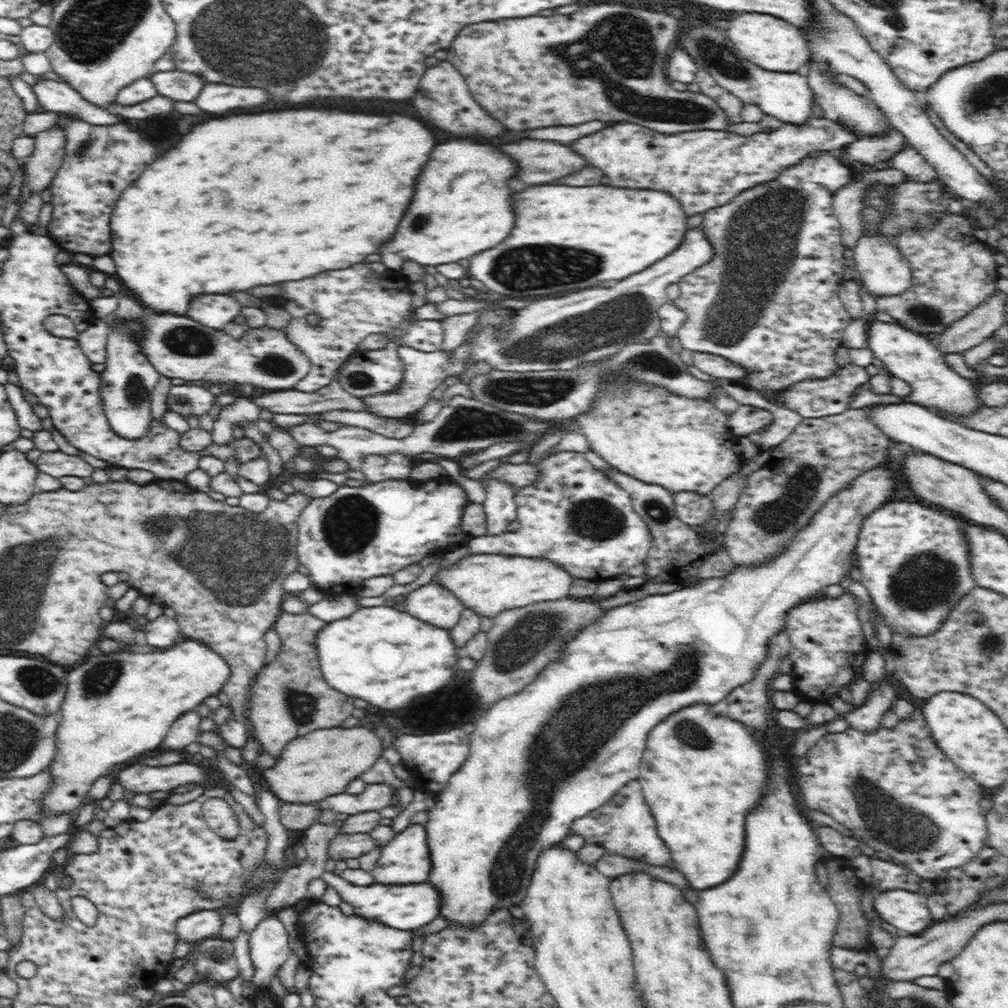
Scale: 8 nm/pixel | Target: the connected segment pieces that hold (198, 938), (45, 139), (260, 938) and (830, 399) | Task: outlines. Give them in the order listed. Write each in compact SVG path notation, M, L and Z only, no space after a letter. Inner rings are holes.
M218 909L196 911L178 920L176 936L179 942L186 939L188 946L196 943L205 943L210 938L220 934L224 926L224 915Z
M51 126L39 132L30 156L27 156L25 171L31 191L50 188L65 155L65 132L58 126Z
M268 916L247 934L247 943L253 966L253 984L269 987L291 953L286 928L276 916Z
M848 363L830 377L816 377L814 380L802 380L791 385L780 394L782 406L798 412L804 419L820 419L823 416L837 415L844 412L846 404L857 395L858 386L869 382L868 373L863 366Z

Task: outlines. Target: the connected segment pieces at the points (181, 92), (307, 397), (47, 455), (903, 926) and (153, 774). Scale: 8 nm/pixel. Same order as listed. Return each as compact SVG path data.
M154 70L147 78L154 85L158 95L174 102L194 102L200 87L206 83L196 75L179 71L157 72Z
M337 377L317 391L301 390L300 388L270 391L263 395L248 398L256 406L271 413L322 415L334 408L346 410L364 410L360 398L347 393L341 387Z
M60 450L42 452L35 462L40 472L59 479L63 476L88 478L94 474L94 467L81 457L65 454Z
M893 888L875 896L874 910L879 918L899 929L899 935L920 934L932 924L926 897L916 891Z
M176 763L160 767L143 764L130 765L118 772L115 782L134 793L166 792L186 782L202 782L202 767L191 763Z

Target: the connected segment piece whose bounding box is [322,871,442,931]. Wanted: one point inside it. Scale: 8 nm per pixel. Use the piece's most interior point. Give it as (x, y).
(405, 907)

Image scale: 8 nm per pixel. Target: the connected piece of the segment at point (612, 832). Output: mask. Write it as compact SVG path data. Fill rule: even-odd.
M632 780L604 806L597 808L574 820L571 832L586 836L588 842L604 842L606 848L626 856L626 850L632 850L638 854L638 860L662 866L670 860L670 848L662 844L662 838L658 836L656 830L656 820L650 814L650 807L647 806L641 784L637 780Z

